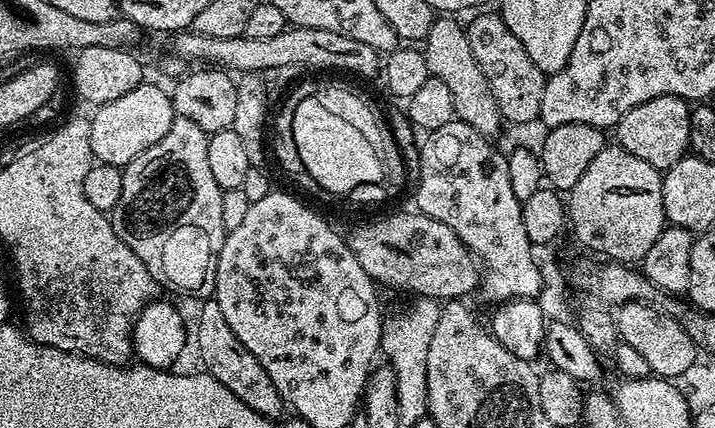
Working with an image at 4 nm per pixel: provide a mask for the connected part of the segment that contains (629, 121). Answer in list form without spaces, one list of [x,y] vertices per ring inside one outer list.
[[[679,96],[650,98],[650,102],[642,102],[634,106],[634,110],[622,114],[614,129],[615,143],[634,154],[634,158],[642,158],[642,162],[650,162],[650,166],[667,170],[689,155],[691,113],[689,101]]]

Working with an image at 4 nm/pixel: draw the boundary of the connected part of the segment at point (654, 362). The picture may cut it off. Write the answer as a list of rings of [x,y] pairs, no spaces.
[[[632,300],[629,304],[619,305],[615,309],[614,319],[617,337],[645,360],[651,375],[675,378],[684,374],[698,353],[696,343],[690,338],[690,334],[686,334],[679,319],[655,303]]]

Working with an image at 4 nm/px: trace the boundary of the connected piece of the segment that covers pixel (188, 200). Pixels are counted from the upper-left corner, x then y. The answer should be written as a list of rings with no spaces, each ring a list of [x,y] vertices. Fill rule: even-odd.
[[[177,116],[162,142],[154,142],[150,150],[138,154],[129,164],[123,165],[122,195],[118,206],[110,214],[112,229],[142,258],[153,281],[172,292],[208,292],[216,287],[216,263],[224,245],[222,226],[222,189],[214,182],[210,162],[206,158],[209,133],[190,122],[190,118]]]

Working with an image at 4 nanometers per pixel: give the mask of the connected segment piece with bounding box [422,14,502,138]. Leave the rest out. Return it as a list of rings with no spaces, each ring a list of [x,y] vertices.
[[[440,14],[437,15],[435,22],[430,26],[430,34],[426,34],[426,38],[422,42],[422,51],[426,58],[428,75],[437,76],[439,80],[446,82],[451,96],[454,97],[456,119],[474,126],[474,130],[478,130],[478,134],[489,138],[496,138],[496,135],[500,132],[500,124],[502,125],[498,102],[490,90],[490,82],[486,82],[486,74],[482,74],[482,70],[474,58],[474,50],[470,50],[470,42],[468,41],[468,33],[465,25],[463,23],[459,24],[456,20],[459,19],[453,18],[448,14]]]

